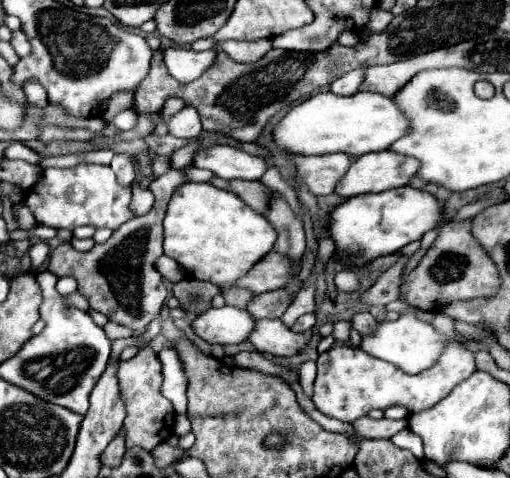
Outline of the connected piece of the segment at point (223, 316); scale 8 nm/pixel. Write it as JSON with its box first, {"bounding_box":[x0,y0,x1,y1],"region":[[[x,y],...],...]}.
{"bounding_box":[193,304,255,346],"region":[[[225,304],[223,308],[211,308],[205,314],[201,314],[193,322],[193,330],[197,336],[201,336],[209,344],[223,344],[223,346],[225,344],[241,344],[241,342],[247,342],[251,332],[255,330],[255,320],[247,310]]]}

